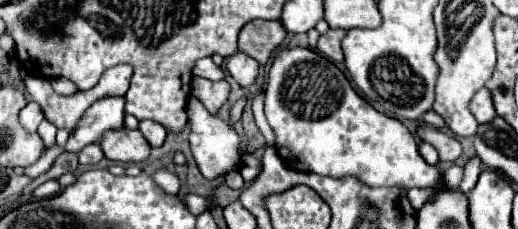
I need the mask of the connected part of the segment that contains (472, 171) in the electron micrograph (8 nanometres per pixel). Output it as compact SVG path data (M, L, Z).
M473 155L473 157L465 163L465 177L463 177L459 189L461 189L463 193L469 193L469 191L473 189L473 185L477 183L479 173L481 173L481 159L477 159L477 157Z

